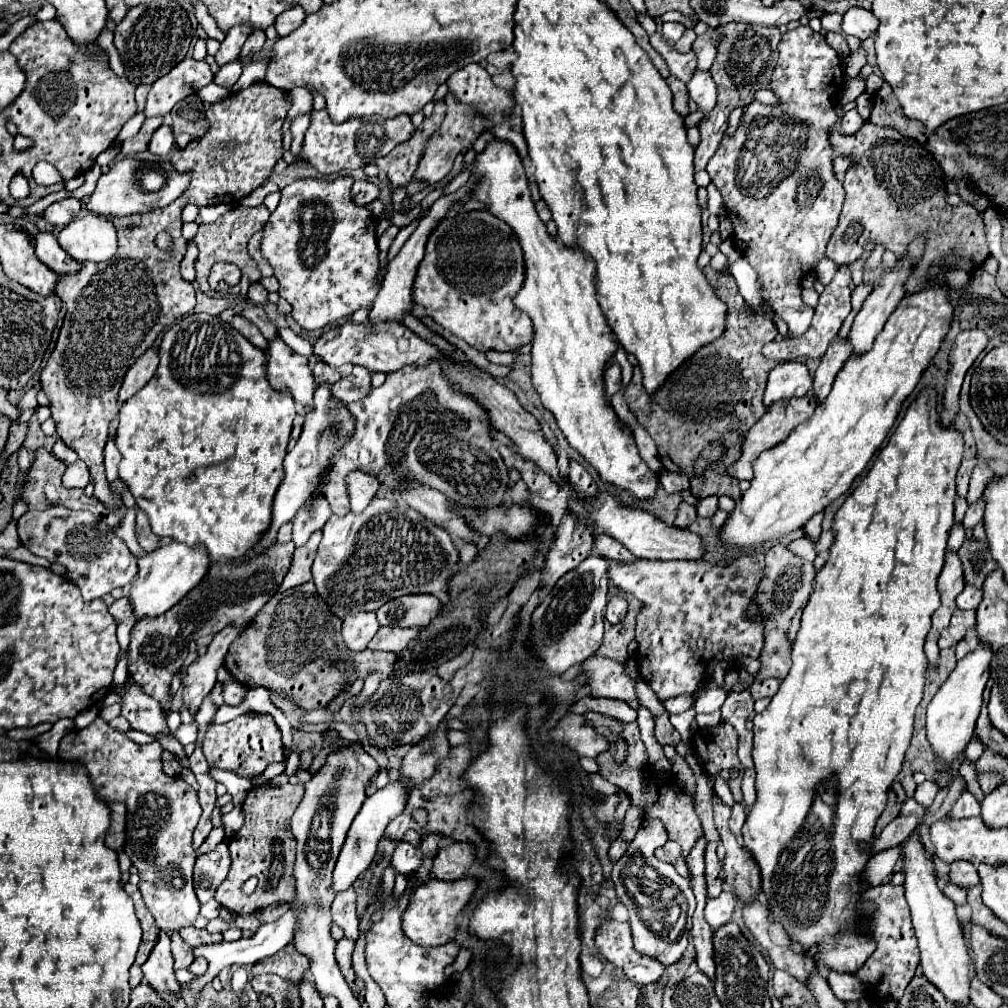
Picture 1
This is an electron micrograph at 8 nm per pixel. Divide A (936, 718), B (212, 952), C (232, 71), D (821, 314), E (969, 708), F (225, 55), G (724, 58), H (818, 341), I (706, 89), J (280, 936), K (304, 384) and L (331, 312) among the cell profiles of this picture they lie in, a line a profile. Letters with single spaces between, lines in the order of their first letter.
A E
B J
C
D H
F
G
I
K
L

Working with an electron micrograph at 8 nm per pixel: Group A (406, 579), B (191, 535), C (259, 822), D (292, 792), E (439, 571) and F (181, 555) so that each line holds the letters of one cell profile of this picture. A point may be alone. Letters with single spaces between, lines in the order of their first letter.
A E
B
C D
F

